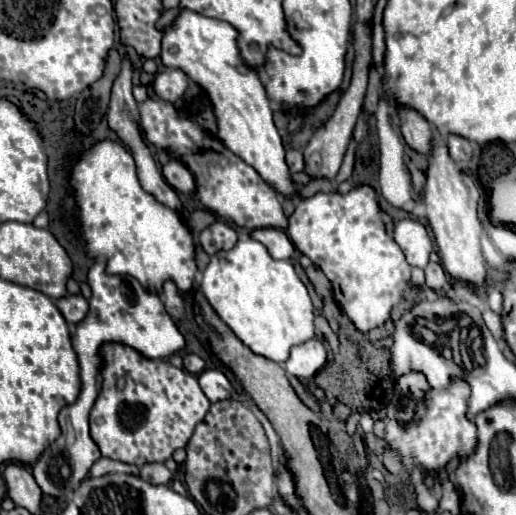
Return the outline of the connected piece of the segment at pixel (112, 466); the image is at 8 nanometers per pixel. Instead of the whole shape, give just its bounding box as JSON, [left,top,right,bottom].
[90,458,138,476]

